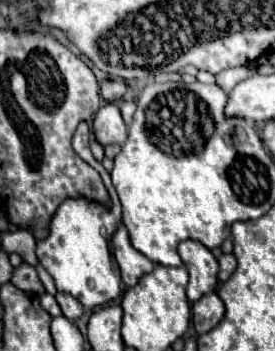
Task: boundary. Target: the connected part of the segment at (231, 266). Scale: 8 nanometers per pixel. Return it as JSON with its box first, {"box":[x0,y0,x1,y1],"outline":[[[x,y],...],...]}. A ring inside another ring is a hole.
{"box":[218,254,238,282],"outline":[[[222,254],[218,262],[220,262],[220,274],[218,274],[218,278],[220,278],[222,282],[226,282],[226,280],[232,276],[232,272],[236,270],[238,262],[236,262],[234,254]]]}

